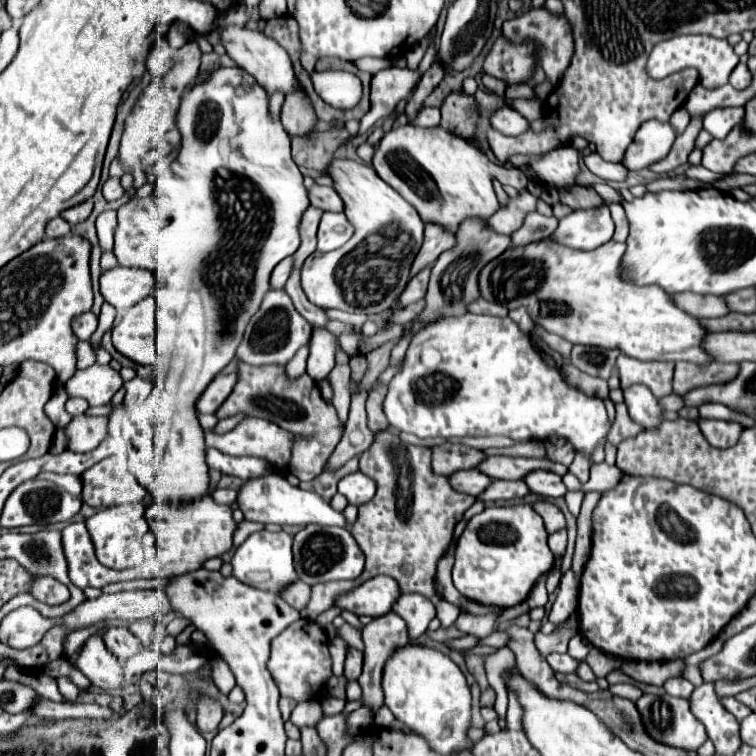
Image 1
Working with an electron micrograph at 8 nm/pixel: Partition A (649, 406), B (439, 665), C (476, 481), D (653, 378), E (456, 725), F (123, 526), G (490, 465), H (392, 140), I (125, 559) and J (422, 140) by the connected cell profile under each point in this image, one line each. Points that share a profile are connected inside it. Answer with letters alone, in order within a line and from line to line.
A
B E
C
D
F I
G
H J

